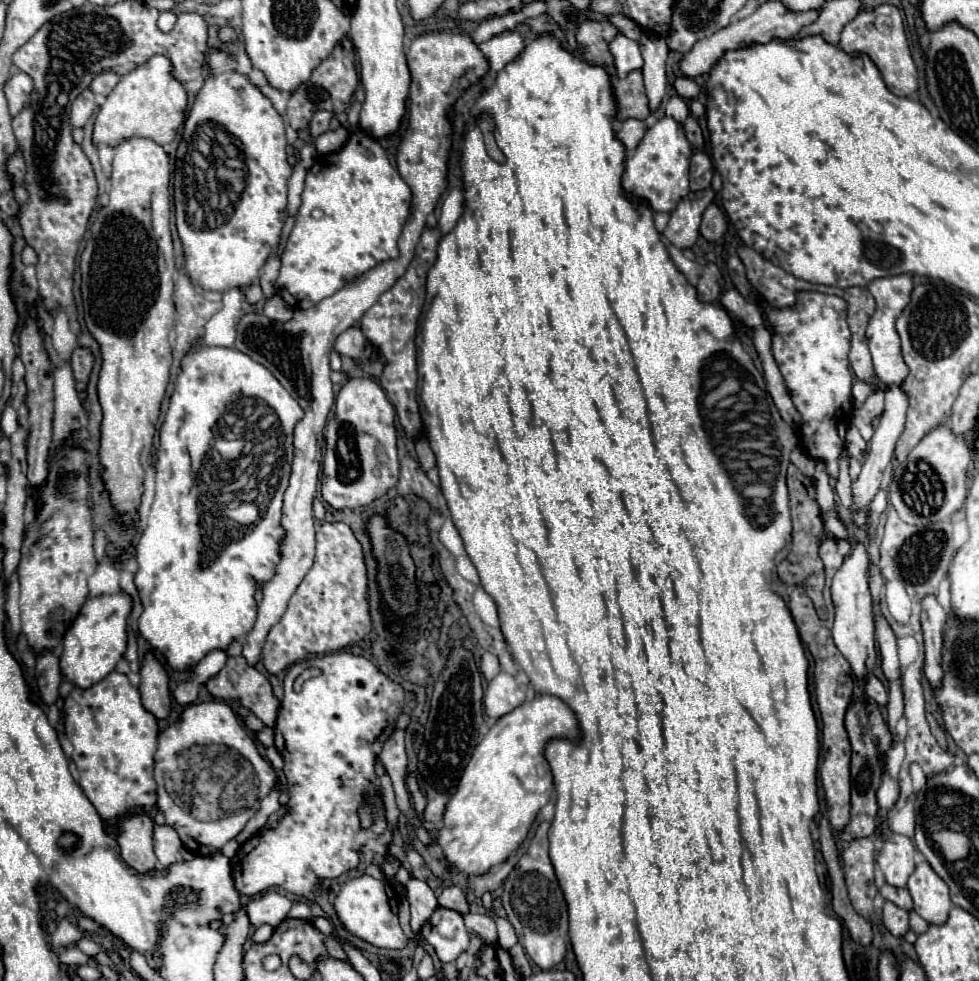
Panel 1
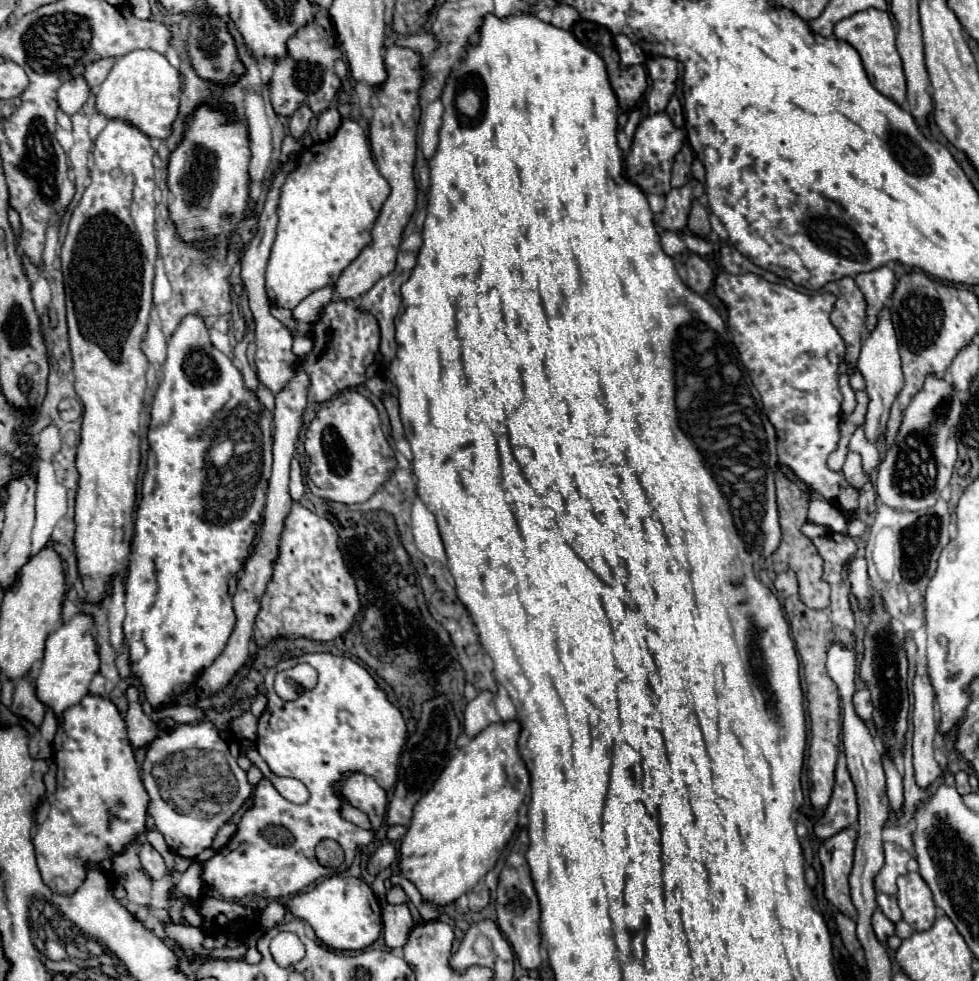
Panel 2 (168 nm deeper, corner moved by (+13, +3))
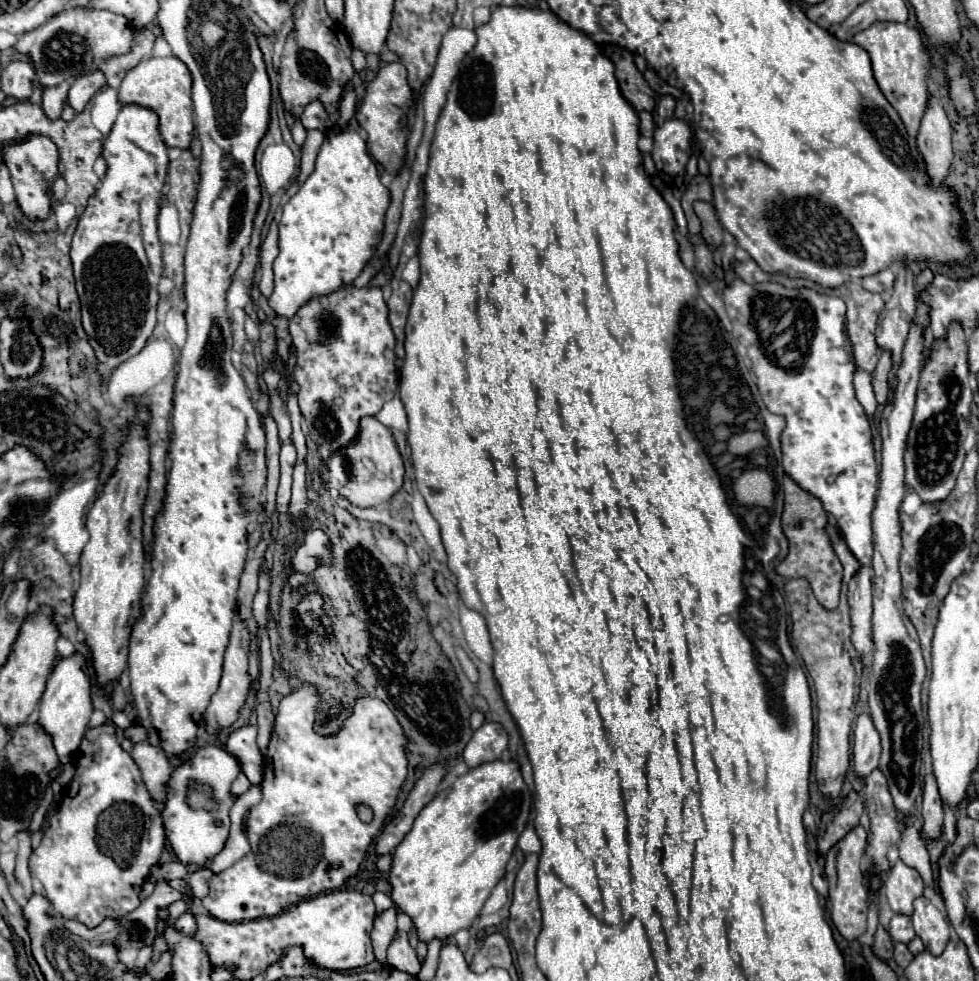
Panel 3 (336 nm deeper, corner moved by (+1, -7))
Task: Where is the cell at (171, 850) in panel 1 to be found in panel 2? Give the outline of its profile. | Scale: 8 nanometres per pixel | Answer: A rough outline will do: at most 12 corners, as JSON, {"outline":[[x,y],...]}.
{"outline":[[143,844],[139,860],[151,880],[167,874],[161,854]]}

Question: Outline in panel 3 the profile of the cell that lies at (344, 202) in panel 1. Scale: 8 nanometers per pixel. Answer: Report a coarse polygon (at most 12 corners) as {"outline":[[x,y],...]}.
{"outline":[[331,130],[283,206],[269,306],[293,318],[377,252],[391,192]]}

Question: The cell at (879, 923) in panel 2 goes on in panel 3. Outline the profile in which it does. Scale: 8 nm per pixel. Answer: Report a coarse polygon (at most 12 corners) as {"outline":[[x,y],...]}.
{"outline":[[883,926],[875,932],[873,950],[879,958],[893,958],[893,940]]}

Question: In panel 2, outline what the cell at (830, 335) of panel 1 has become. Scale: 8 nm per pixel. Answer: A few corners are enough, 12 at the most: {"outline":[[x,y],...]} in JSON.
{"outline":[[715,278],[779,462],[857,512],[827,468],[845,344],[831,292]]}

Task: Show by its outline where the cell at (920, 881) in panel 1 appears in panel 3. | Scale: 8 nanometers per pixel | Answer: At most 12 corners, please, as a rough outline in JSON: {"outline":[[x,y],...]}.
{"outline":[[925,898],[915,900],[913,928],[931,954],[949,940],[947,918]]}

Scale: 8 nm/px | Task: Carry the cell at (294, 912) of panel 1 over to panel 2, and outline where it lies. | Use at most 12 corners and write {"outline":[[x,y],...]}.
{"outline":[[269,902],[263,910],[261,926],[269,930],[285,916],[279,902]]}

